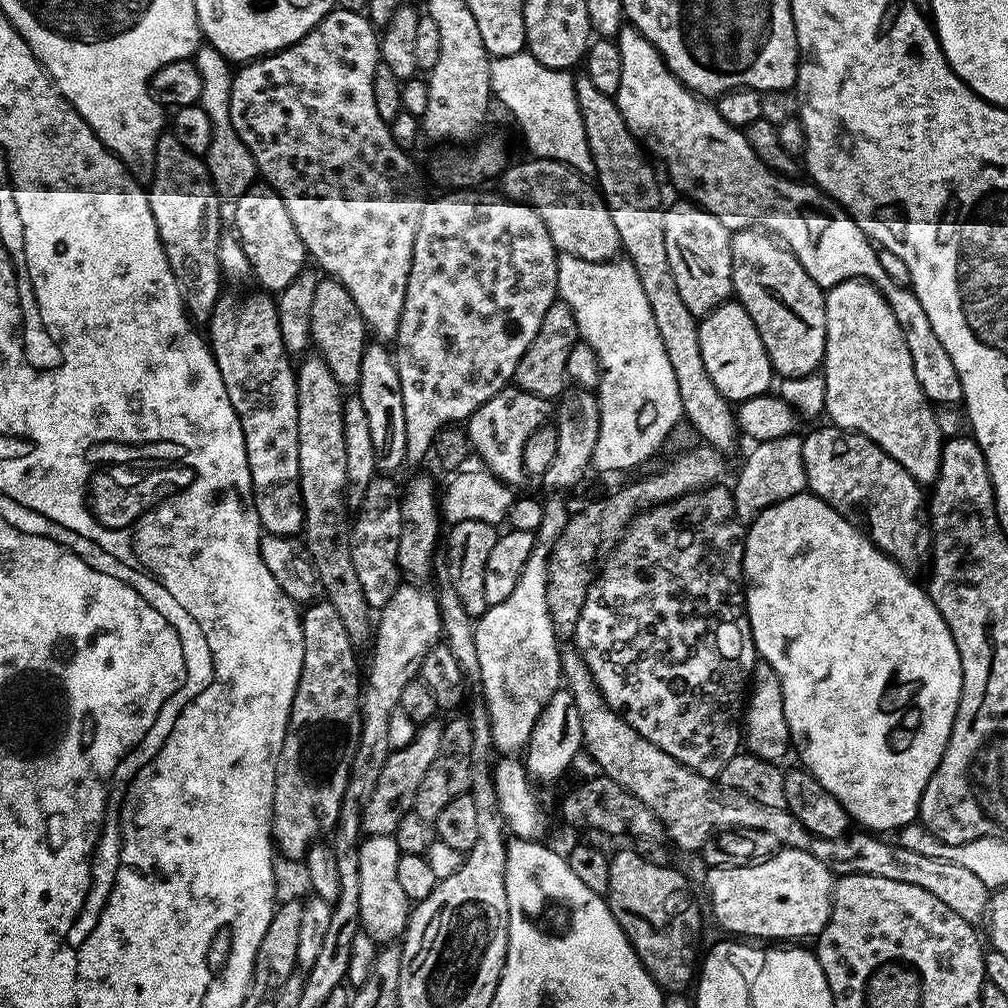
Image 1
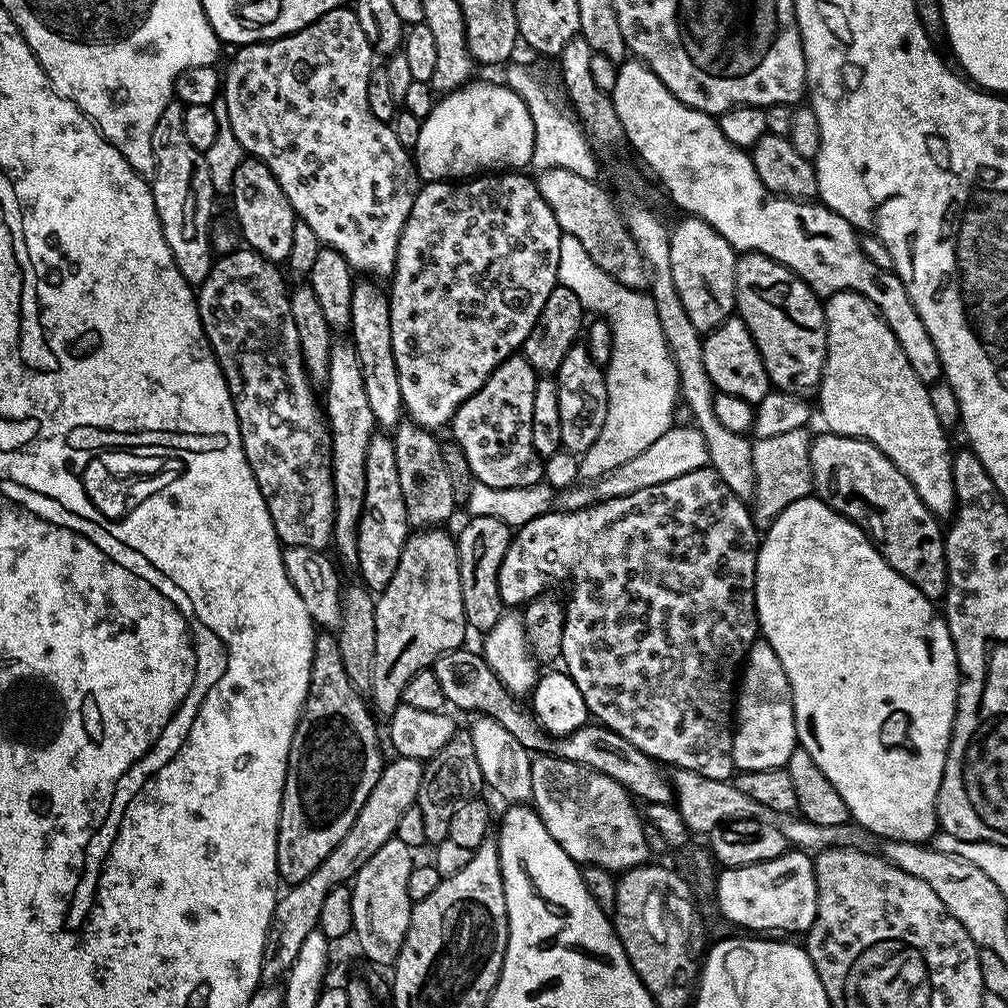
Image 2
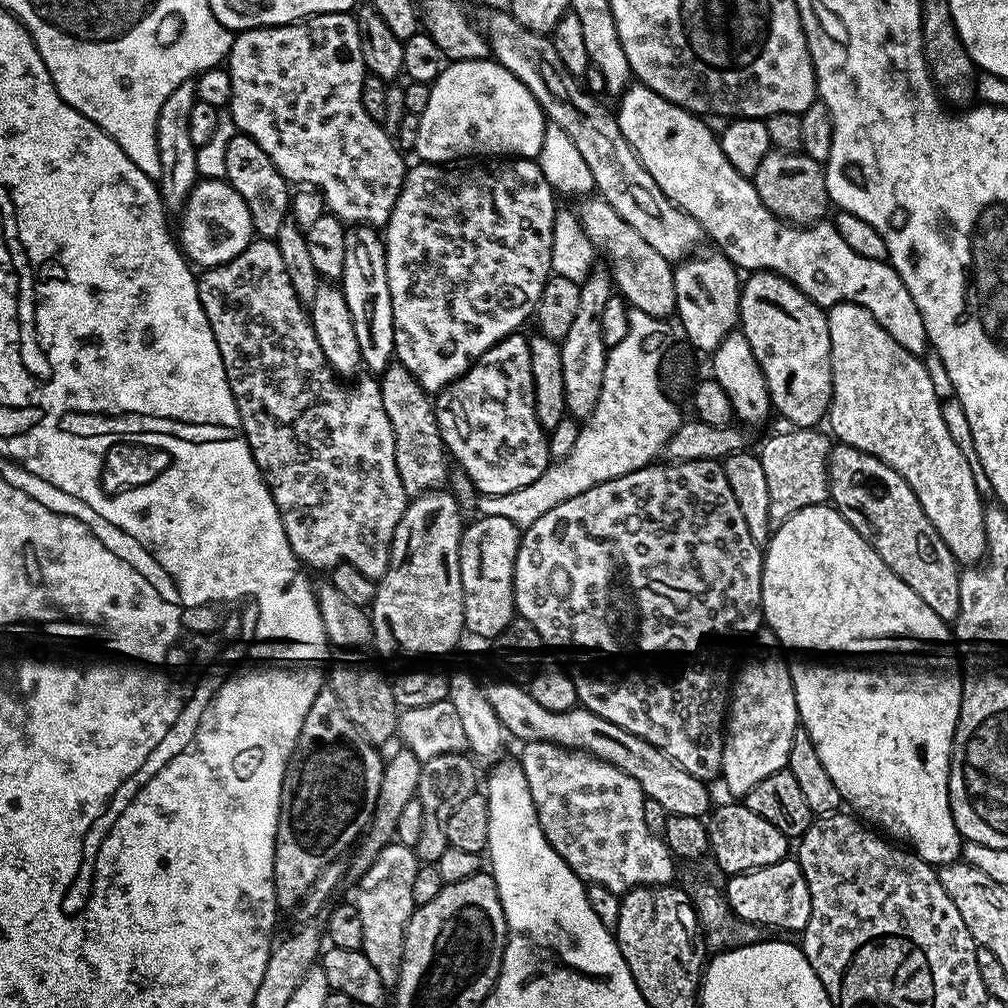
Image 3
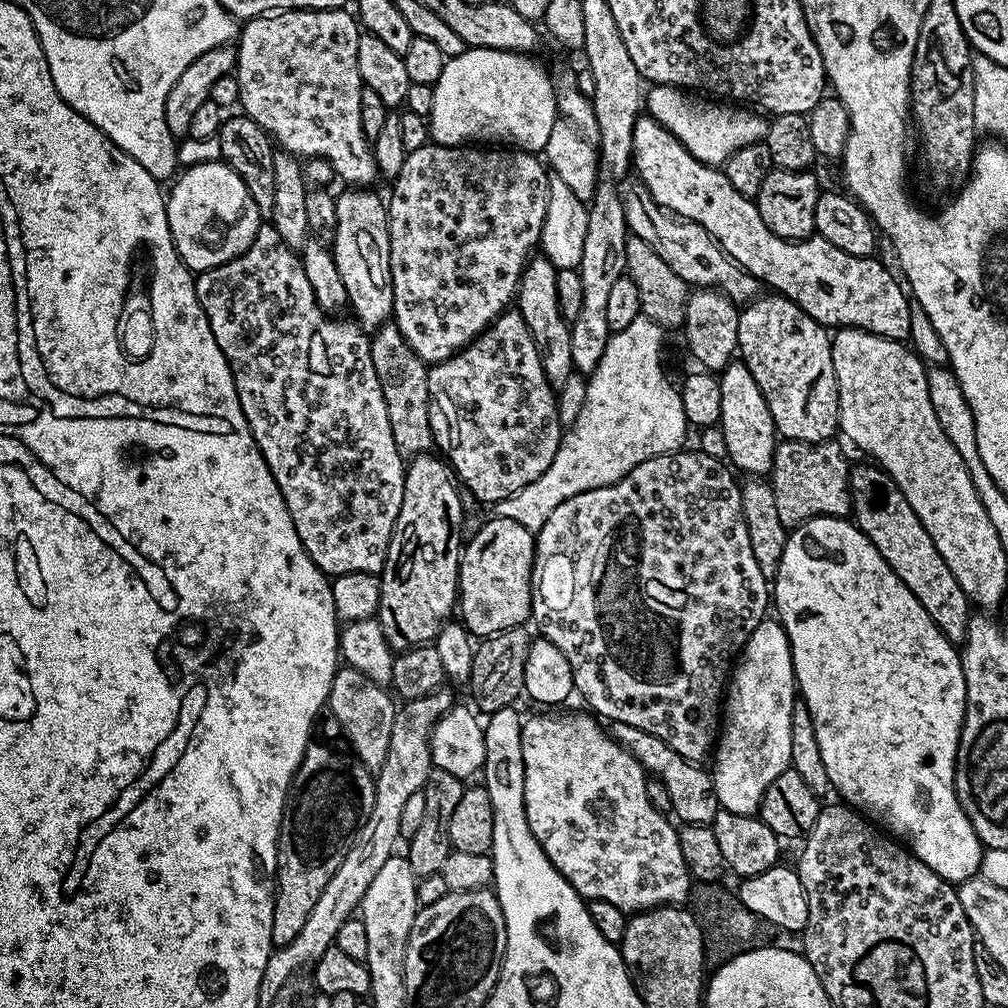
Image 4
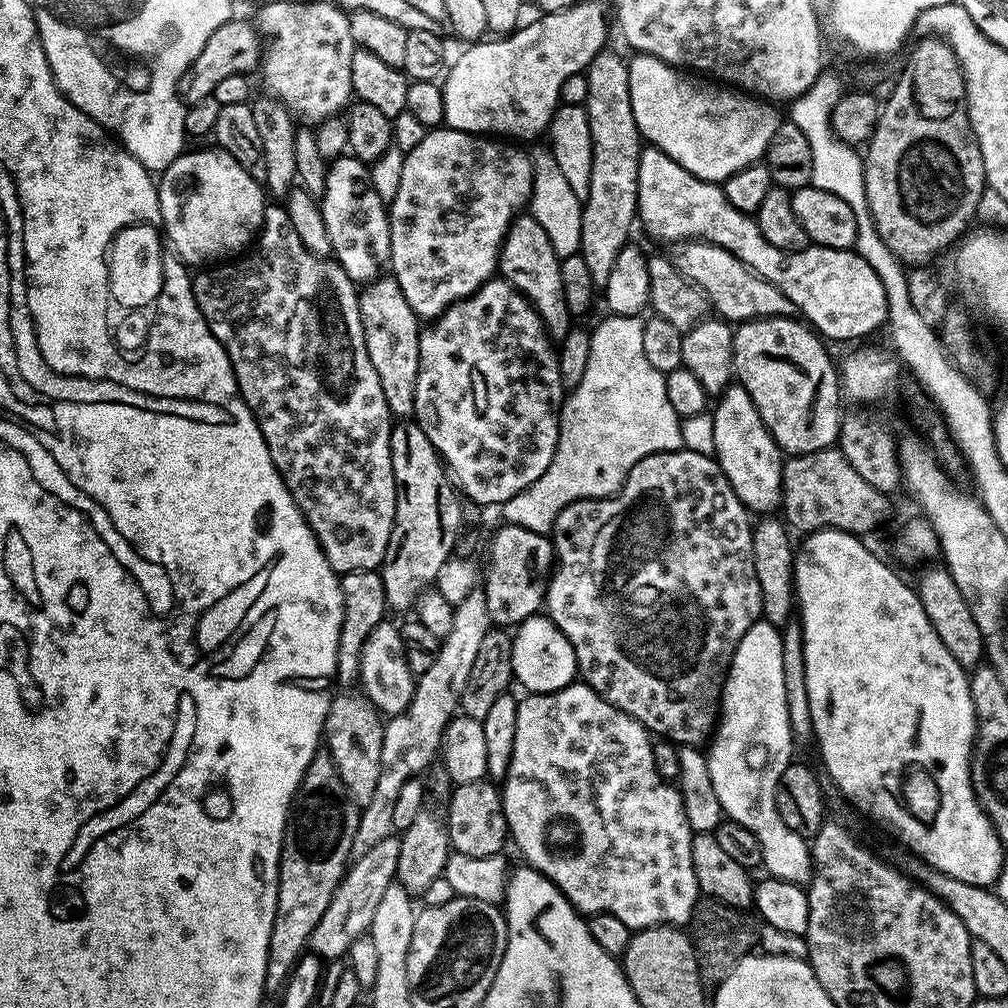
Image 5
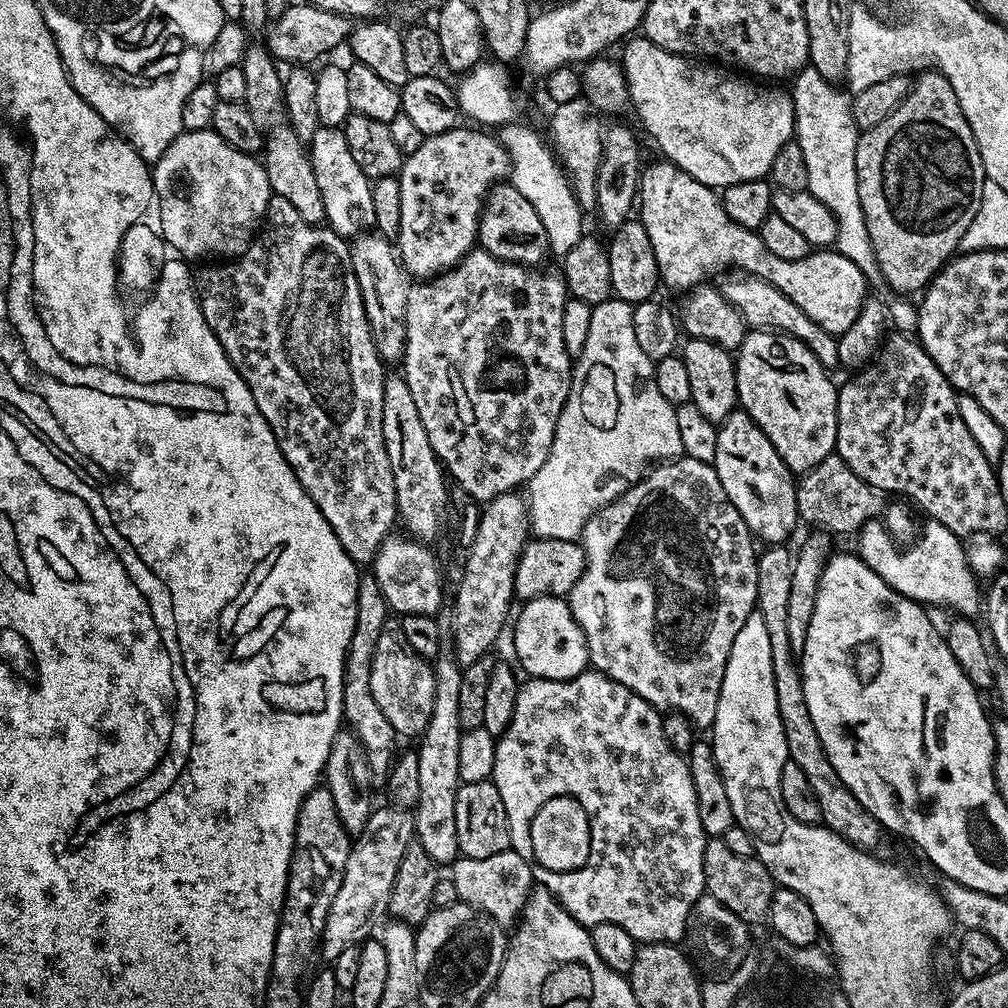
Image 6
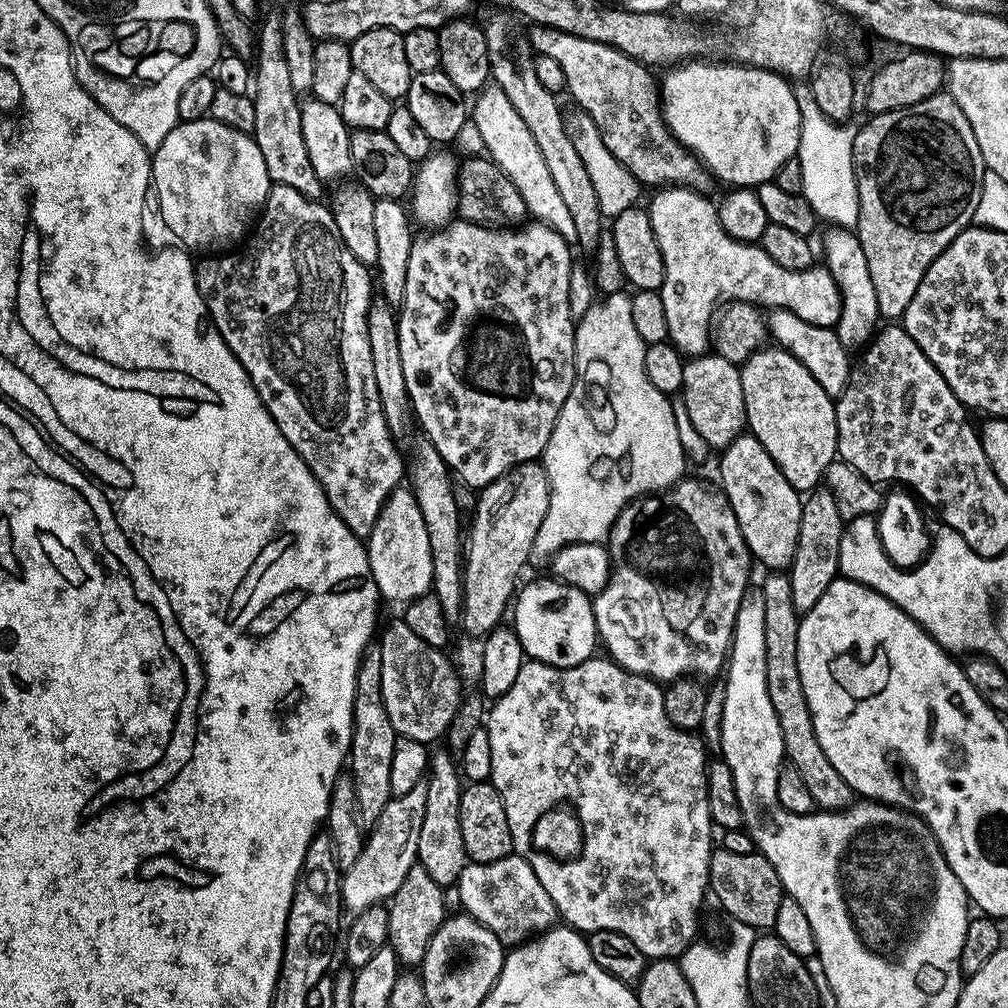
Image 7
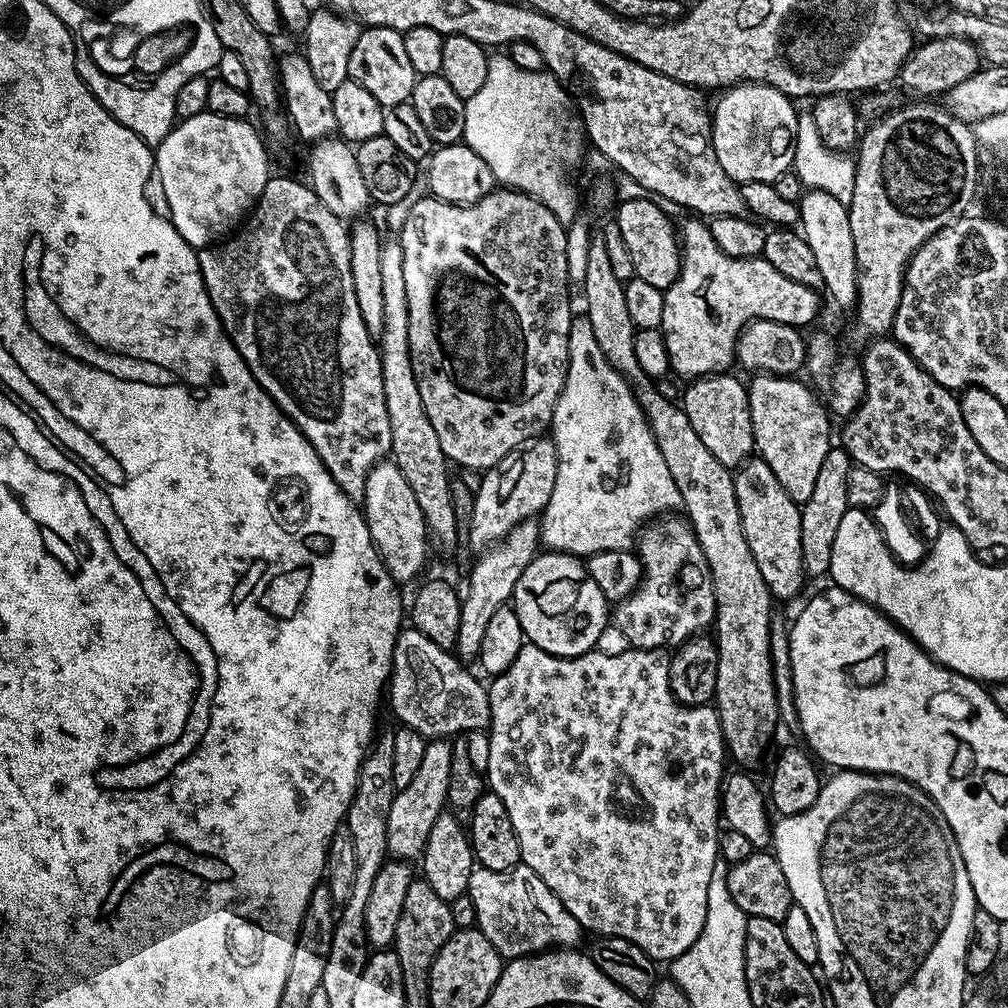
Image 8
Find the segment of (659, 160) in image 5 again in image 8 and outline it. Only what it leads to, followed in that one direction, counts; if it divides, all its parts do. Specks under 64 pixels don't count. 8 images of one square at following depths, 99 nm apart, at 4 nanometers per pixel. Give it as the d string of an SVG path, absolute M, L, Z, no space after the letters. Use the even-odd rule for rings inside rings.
M688 218L678 228L682 245L680 273L669 288L664 289L664 305L662 306L662 322L659 330L664 335L668 351L668 366L673 373L685 376L691 382L701 376L724 374L733 367L736 359L736 343L740 332L751 320L773 320L783 324L792 324L803 329L820 312L820 300L817 289L802 286L802 282L794 282L786 278L782 270L774 270L770 262L760 256L750 258L730 258L714 242L714 234L710 234L707 223L700 218Z

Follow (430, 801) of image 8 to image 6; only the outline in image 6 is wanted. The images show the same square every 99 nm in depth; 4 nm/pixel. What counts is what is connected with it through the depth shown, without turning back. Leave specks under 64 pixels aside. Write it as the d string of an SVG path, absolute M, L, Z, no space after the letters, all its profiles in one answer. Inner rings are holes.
M389 804L383 807L373 809L366 830L357 837L347 856L342 886L331 903L321 936L320 956L326 962L336 960L343 950L361 943L369 935L368 930L374 920L387 913L398 865L406 846L413 843L415 815L407 809L396 809Z

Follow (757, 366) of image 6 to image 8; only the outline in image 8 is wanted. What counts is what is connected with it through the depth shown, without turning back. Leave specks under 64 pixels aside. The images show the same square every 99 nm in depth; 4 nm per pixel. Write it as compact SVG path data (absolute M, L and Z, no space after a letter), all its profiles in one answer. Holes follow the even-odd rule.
M756 374L747 385L750 402L750 422L754 426L755 451L759 459L774 470L774 478L782 482L782 490L790 494L794 503L801 505L814 494L818 469L826 459L834 440L828 433L829 413L825 405L816 401L817 393L811 387L791 376Z

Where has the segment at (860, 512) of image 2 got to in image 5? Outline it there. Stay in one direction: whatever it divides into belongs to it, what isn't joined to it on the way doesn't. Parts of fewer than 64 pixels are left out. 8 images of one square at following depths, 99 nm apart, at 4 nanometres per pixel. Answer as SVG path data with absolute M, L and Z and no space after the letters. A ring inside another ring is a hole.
M937 566L926 569L916 580L914 596L919 600L920 608L926 610L928 624L934 626L936 639L942 642L946 650L950 650L954 662L958 662L966 670L975 669L985 659L982 630L978 630L978 622L974 622L973 616L970 615L970 606L966 606L962 590L958 590L947 568Z

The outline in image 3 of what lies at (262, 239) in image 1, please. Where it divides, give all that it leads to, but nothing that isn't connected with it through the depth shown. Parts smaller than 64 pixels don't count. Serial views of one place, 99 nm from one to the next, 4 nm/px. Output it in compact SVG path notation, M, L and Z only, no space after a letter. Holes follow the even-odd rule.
M237 134L230 139L226 147L226 179L238 194L242 194L242 202L246 202L246 210L250 210L250 222L253 233L260 238L275 238L278 230L282 230L284 221L290 216L290 185L280 171L266 158L266 150L254 142L254 138Z

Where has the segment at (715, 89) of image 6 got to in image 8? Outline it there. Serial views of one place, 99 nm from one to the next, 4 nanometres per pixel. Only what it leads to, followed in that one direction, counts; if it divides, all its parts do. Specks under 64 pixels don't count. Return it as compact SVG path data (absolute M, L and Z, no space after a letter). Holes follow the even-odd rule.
M741 82L719 93L716 109L711 109L711 151L718 158L720 171L735 182L771 184L792 168L798 134L798 108L786 94L765 84Z

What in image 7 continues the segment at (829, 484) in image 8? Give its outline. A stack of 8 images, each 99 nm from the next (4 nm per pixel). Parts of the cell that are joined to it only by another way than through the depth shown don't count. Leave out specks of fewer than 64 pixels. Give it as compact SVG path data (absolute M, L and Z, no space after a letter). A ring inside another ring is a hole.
M828 487L813 488L807 493L806 499L800 505L798 546L792 563L786 569L786 574L790 578L790 590L794 594L796 612L806 614L814 610L815 604L822 599L822 594L826 594L826 589L837 583L845 527L844 515L838 510L838 502L834 502L834 494Z

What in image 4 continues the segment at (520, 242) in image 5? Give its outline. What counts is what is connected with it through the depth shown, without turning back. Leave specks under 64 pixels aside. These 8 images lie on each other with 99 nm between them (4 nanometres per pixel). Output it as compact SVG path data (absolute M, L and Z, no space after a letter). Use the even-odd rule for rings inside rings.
M536 254L524 266L520 275L520 285L516 288L515 307L522 314L530 334L534 338L534 350L538 350L538 358L542 362L542 370L550 386L558 390L566 386L566 378L574 374L572 355L570 354L569 321L562 318L562 310L558 310L558 284L556 282L557 265L549 257Z

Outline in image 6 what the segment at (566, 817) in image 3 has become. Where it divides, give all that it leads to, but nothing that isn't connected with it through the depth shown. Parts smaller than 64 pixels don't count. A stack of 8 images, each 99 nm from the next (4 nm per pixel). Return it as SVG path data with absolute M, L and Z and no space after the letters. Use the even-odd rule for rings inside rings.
M585 670L569 680L537 680L528 678L520 685L520 693L514 702L514 714L510 718L510 726L496 742L494 754L494 770L490 777L492 783L498 786L498 794L502 794L502 802L506 802L506 818L510 822L510 838L512 848L519 856L530 857L532 874L535 883L551 892L579 924L591 926L594 924L613 924L622 926L637 942L645 944L667 944L680 942L684 939L686 922L694 902L704 892L704 846L706 837L702 830L702 818L698 818L698 794L694 794L694 778L690 776L690 766L681 753L676 752L668 744L663 733L661 713L656 711L650 702L646 702L638 694L634 694L626 686L614 682L608 676L595 670ZM554 800L572 800L576 802L588 826L588 852L582 864L574 868L556 870L543 862L538 862L538 856L531 856L530 846L534 843L537 826L531 825L536 808L548 806Z

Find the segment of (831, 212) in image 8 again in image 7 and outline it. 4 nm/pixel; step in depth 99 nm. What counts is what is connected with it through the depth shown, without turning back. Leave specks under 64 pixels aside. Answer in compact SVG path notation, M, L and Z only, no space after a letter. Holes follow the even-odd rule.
M835 226L829 227L827 231L822 264L834 278L842 298L842 314L835 326L838 342L842 342L846 349L860 350L871 341L882 320L878 297L874 294L874 281L870 278L870 266L866 266L866 254L862 254L862 246L853 231Z

